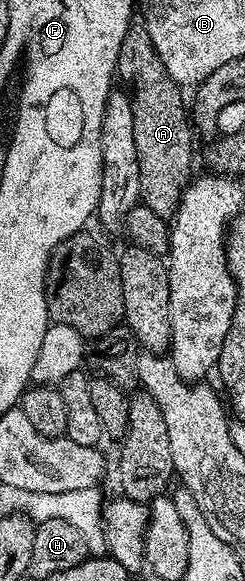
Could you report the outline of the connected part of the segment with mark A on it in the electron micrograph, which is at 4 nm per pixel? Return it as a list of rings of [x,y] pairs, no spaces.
[[[135,16],[129,22],[127,36],[123,36],[123,44],[119,48],[116,77],[129,95],[131,113],[135,116],[135,153],[139,155],[141,202],[160,218],[172,219],[185,187],[195,174],[195,130],[181,103],[182,91],[178,83],[173,81],[167,68],[163,68],[163,60],[159,60],[159,52],[155,52],[155,44],[151,44],[151,32],[147,32],[144,17]]]

